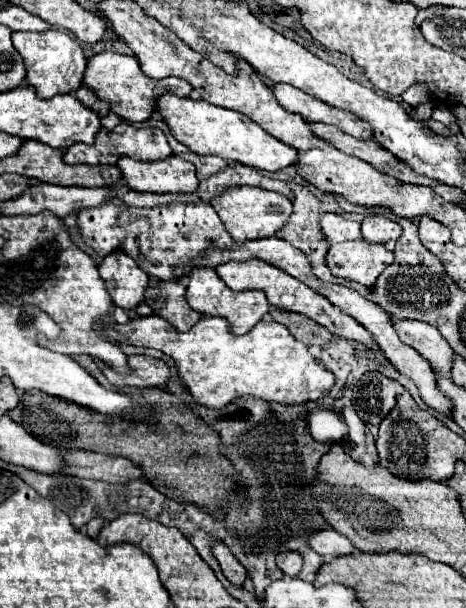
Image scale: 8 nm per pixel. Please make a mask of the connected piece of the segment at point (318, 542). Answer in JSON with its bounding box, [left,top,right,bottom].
[308,530,358,560]

